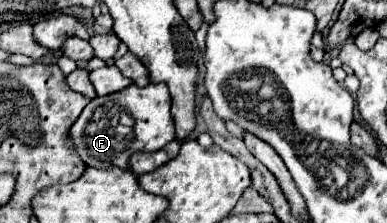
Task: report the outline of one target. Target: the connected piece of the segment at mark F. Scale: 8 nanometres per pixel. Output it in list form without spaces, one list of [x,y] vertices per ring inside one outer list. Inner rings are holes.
[[[164,83],[148,85],[148,87],[126,87],[124,91],[106,95],[106,97],[94,97],[82,115],[74,121],[74,125],[68,131],[68,137],[72,141],[72,147],[76,155],[88,165],[88,167],[98,167],[98,169],[110,169],[110,167],[120,167],[120,169],[130,169],[130,157],[136,151],[158,151],[166,143],[174,139],[174,121],[170,115],[170,93]]]

